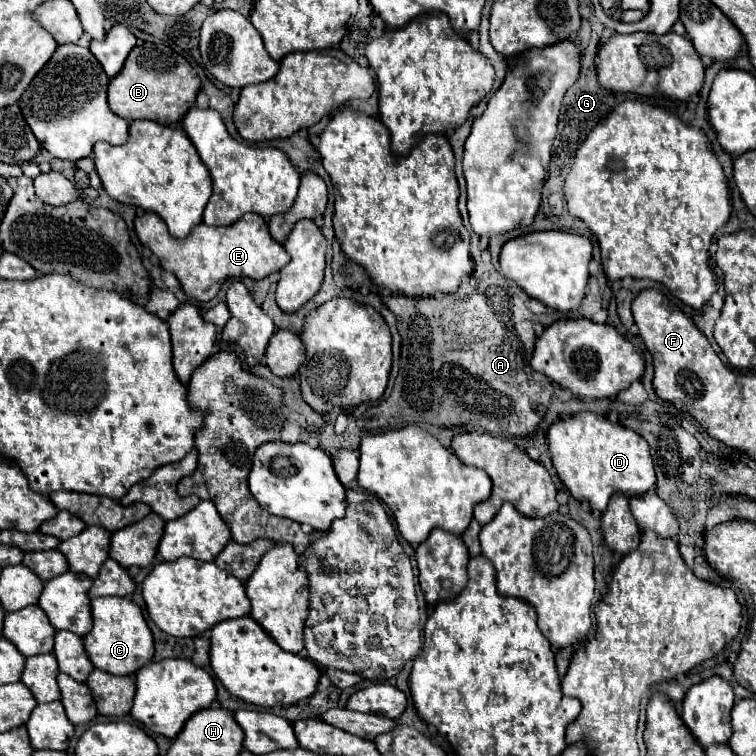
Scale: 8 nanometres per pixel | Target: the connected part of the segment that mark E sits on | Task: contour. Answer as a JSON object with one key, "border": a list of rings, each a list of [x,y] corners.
{"border":[[[145,211],[145,213],[139,213],[135,217],[135,231],[139,235],[139,241],[149,247],[157,257],[159,257],[159,263],[165,271],[171,271],[185,295],[189,295],[189,298],[195,299],[200,302],[207,302],[213,299],[220,290],[221,284],[229,279],[229,277],[251,277],[251,279],[263,279],[275,271],[279,271],[281,267],[285,267],[289,263],[289,255],[285,251],[285,247],[281,243],[277,243],[271,235],[269,235],[269,227],[267,227],[267,221],[257,215],[257,213],[245,213],[239,221],[235,221],[233,225],[229,227],[211,227],[211,225],[205,225],[205,223],[199,223],[195,225],[195,229],[185,237],[185,239],[175,239],[169,235],[167,231],[167,225],[163,223],[163,219],[157,215],[157,213],[151,213],[151,211]]]}

